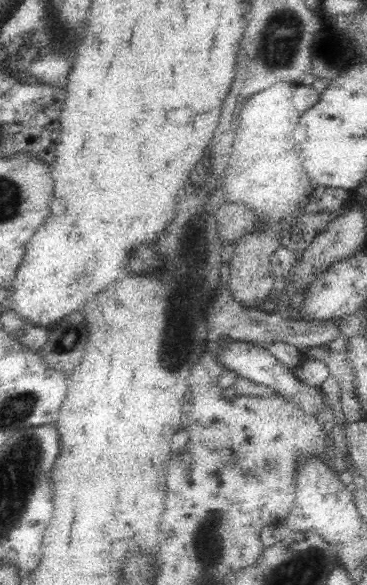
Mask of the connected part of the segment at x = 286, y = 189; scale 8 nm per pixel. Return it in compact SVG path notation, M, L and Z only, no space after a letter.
M279 81L274 83L272 87L258 92L256 95L251 95L246 100L246 103L242 106L242 113L240 113L240 121L238 122L240 123L240 129L238 129L236 139L232 143L231 153L234 153L234 155L230 157L230 167L228 167L226 175L223 175L223 190L226 199L228 199L230 203L244 203L244 205L248 205L262 224L266 219L279 223L282 218L290 214L294 215L294 213L298 213L298 210L302 208L302 201L304 201L306 193L312 189L312 187L310 187L310 179L308 179L308 175L306 175L306 171L304 171L304 167L302 167L302 161L298 159L296 143L294 143L294 137L292 137L292 133L294 133L294 129L296 129L296 125L298 125L298 119L300 119L300 113L296 111L296 107L294 107L294 103L292 103L292 91L294 91L294 85L292 85L292 83Z

